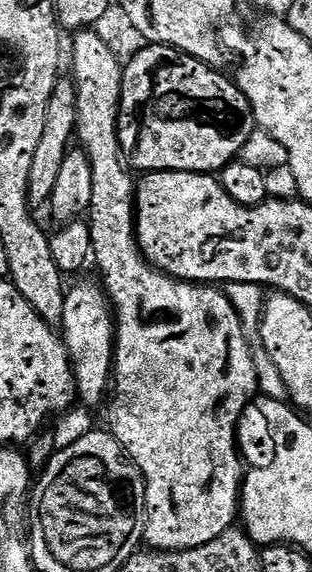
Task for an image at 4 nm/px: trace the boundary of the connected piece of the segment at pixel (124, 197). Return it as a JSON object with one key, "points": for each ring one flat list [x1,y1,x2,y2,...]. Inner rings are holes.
{"points":[[81,31,74,36,77,38,73,41,73,74,71,77,75,82,77,91,75,133,77,137,81,136,82,142,80,141,80,144,83,146,86,155,90,157,91,171,94,172,94,190,87,212,87,222,93,240,91,257,94,262,97,260,98,267,105,272,103,285,115,306,115,391,117,387,117,394,114,392,111,397,113,406,109,409,107,429,113,434,113,438,121,444,126,457,133,462,135,469,143,475,145,480,145,537,153,537,153,541,157,541,157,551,194,549,219,539,219,535,223,535,228,529,234,528,239,517,241,486,243,484,243,461,239,456,239,426,245,409,253,404,259,393,255,359,253,358,250,339,244,335,240,316,220,288,202,287,200,284,181,280,181,289,177,289,177,285,173,285,173,293,177,293,177,297,181,297,181,305,177,305,177,297,173,297,173,305,169,305,169,279,161,281,161,271,153,268,146,261,144,254,141,253,137,244,135,177,133,179,132,175,129,174,129,169,125,166,124,159,121,158,121,145,117,142,117,108,121,105,121,95,123,95,123,65,121,61,120,63,117,62,112,47,99,34,93,32,97,31]]}

